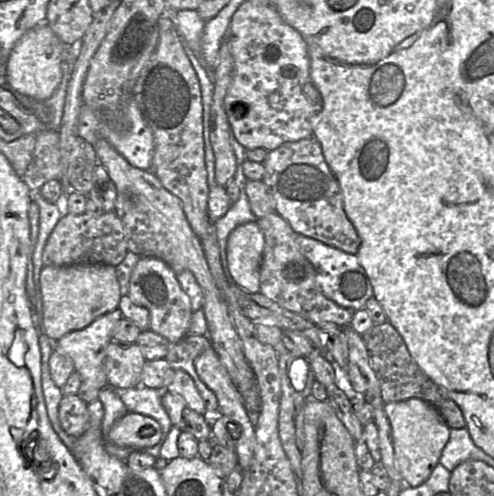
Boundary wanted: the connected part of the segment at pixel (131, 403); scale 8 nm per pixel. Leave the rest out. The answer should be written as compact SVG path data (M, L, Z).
M145 386L114 389L128 412L143 414L155 419L160 424L162 436L159 442L164 443L173 426L162 404L162 396L166 390L151 389Z

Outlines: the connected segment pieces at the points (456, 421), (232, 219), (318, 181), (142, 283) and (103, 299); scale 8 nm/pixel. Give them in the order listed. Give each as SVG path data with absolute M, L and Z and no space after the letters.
M386 321L383 324L374 325L361 335L368 349L371 366L379 380L382 399L385 403L419 398L433 405L449 428L466 427L466 421L459 406L422 371L409 353L403 338L391 323Z
M240 189L239 199L231 204L227 213L214 222L215 235L219 245L220 261L226 280L231 285L237 285L229 273L226 257L226 245L229 234L238 226L256 222L257 217L252 213L244 189Z
M314 136L295 142L287 142L269 151L262 164L265 169L262 181L270 189L275 202L276 213L287 221L297 235L319 240L350 254L357 253L360 247L360 238L344 211L340 186L325 162L321 145Z
M141 257L130 277L128 296L149 312L149 330L163 336L171 344L182 340L189 333L193 311L188 296L177 280L177 274L163 260Z
M106 264L44 266L40 272L42 326L45 335L56 342L76 330L82 330L97 318L118 309L121 299L116 269Z

